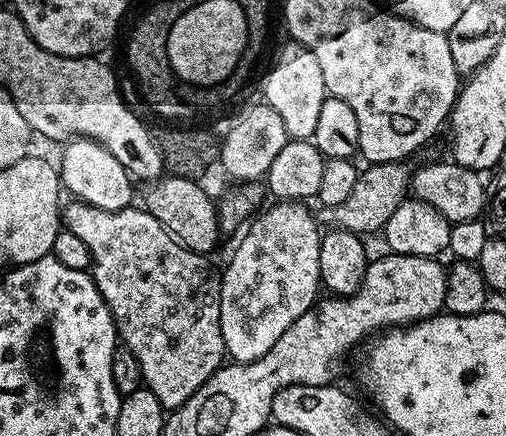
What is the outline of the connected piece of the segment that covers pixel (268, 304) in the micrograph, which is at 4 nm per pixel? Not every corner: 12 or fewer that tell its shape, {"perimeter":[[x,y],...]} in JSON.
{"perimeter":[[274,202],[221,273],[220,333],[261,358],[321,291],[321,229]]}

